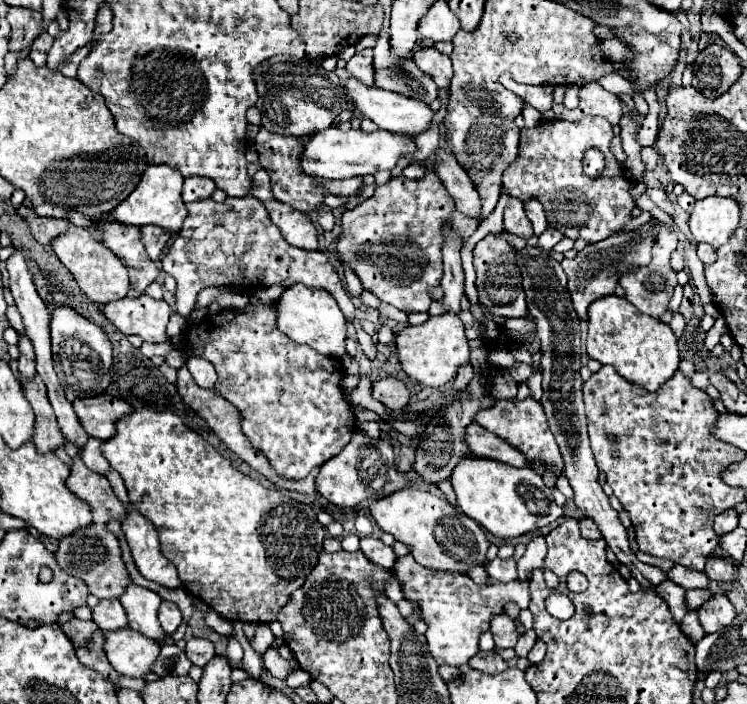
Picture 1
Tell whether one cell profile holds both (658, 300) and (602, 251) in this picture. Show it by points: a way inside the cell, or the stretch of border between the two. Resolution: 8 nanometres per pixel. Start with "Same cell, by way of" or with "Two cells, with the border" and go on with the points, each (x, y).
Two cells, with the border (619, 285), (618, 278), (620, 274), (623, 274), (623, 271), (635, 270), (650, 263), (653, 246), (652, 228)

